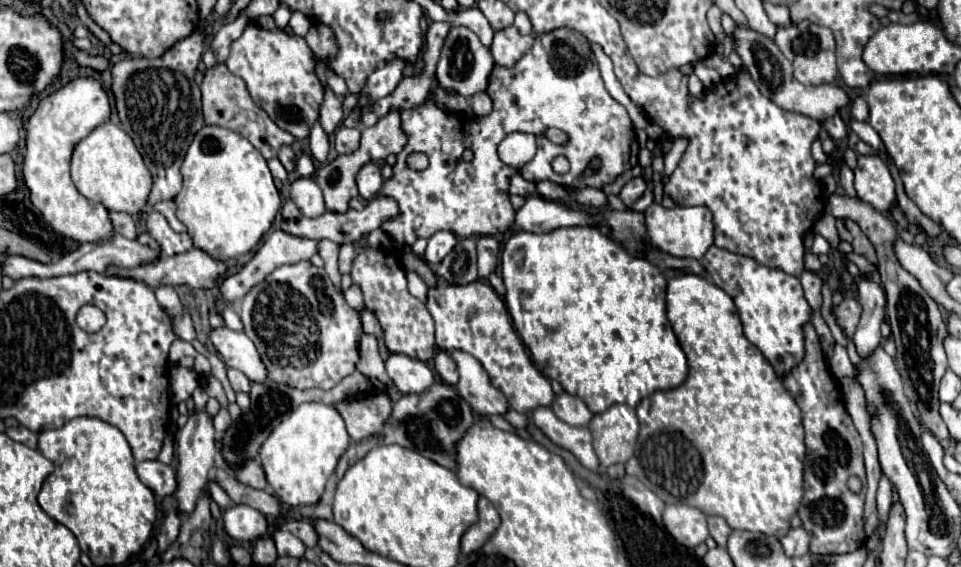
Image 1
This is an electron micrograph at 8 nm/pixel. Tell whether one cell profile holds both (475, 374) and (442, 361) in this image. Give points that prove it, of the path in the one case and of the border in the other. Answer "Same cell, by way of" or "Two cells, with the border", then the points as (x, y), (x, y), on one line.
Two cells, with the border (446, 351), (447, 355), (449, 355), (449, 357), (453, 359), (458, 369), (459, 382), (455, 387)

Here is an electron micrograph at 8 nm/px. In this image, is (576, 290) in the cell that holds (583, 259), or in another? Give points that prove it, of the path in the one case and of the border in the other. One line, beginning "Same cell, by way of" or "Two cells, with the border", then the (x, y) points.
Same cell, by way of (566, 275)

